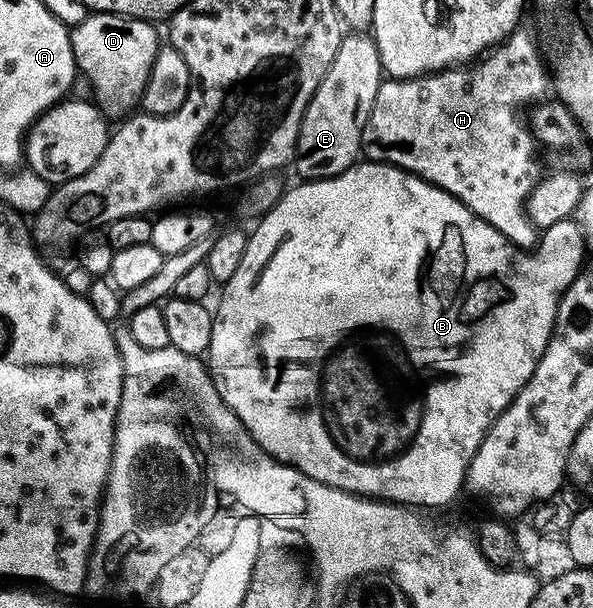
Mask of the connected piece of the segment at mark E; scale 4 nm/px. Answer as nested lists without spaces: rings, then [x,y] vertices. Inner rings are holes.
[[[348,33],[341,38],[338,53],[318,85],[302,125],[298,129],[294,168],[301,180],[329,179],[361,158],[362,129],[374,109],[374,97],[382,82],[382,68],[376,43],[368,33]]]

